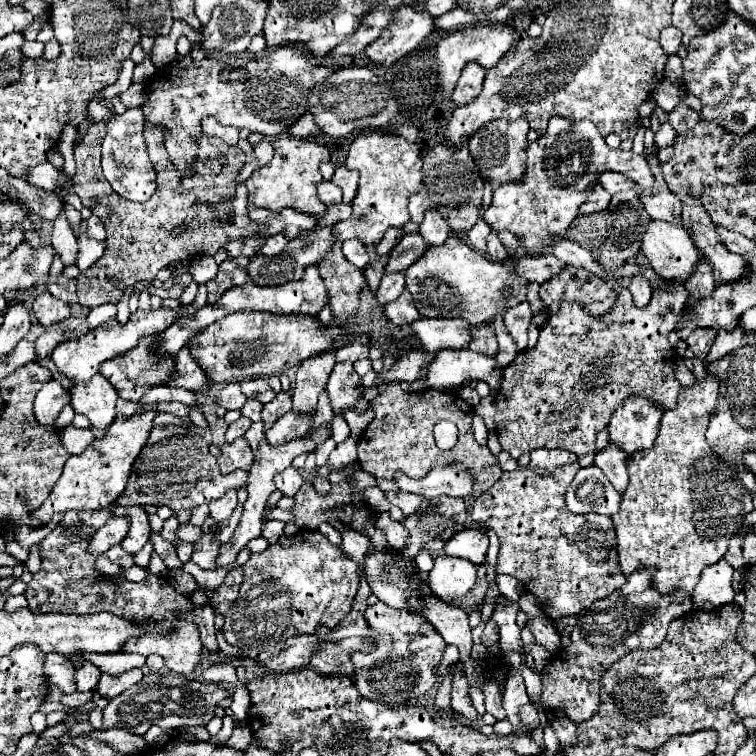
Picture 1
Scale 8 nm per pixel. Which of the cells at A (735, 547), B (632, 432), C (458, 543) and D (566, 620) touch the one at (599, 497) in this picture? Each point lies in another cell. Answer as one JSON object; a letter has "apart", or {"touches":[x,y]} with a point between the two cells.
{"A":"apart","B":"apart","C":"apart","D":{"touches":[579,513]}}

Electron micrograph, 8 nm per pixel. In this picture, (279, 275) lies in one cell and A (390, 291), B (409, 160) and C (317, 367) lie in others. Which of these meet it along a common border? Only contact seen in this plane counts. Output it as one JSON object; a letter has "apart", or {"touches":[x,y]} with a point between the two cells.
{"A":"apart","B":{"touches":[334,233]},"C":"apart"}

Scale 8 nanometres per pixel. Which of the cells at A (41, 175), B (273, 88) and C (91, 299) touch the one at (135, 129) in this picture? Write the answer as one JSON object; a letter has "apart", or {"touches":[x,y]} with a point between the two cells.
{"A":"apart","B":{"touches":[142,114]},"C":{"touches":[149,160]}}

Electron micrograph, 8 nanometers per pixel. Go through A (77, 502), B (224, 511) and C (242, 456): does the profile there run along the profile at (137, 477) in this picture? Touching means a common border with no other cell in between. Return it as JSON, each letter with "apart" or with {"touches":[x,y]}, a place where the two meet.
{"A":{"touches":[131,468]},"B":{"touches":[223,494]},"C":{"touches":[230,472]}}

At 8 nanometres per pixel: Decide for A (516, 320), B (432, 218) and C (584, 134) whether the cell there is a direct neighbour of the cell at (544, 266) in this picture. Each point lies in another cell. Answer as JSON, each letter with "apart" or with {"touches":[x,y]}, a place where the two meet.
{"A":"apart","B":"apart","C":{"touches":[535,254]}}

